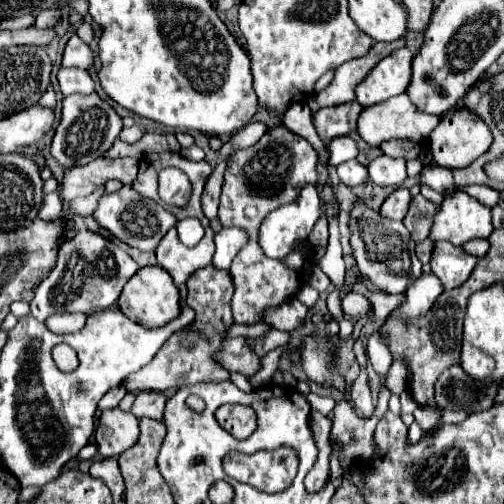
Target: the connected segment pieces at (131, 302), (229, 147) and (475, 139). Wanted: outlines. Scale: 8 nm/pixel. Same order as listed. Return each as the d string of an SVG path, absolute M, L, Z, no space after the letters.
M144 266L124 286L124 292L120 294L120 300L118 300L118 308L130 320L134 320L146 328L156 328L156 326L168 324L172 318L176 318L180 314L180 294L172 282L172 276L164 268Z
M252 121L224 143L218 154L227 158L237 150L253 146L266 132L266 129L267 125L264 122Z
M468 108L450 110L430 136L434 162L440 166L452 166L452 168L472 164L478 156L482 156L490 148L490 144L492 144L490 128L484 124L484 120L480 120L480 116L476 116L476 112Z

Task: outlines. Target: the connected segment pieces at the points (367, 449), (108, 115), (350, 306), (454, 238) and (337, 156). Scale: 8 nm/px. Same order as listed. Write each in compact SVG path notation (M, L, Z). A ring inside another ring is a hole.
M382 388L374 414L364 420L358 420L356 412L352 408L346 408L346 400L340 400L336 404L334 422L332 422L332 430L330 430L330 442L338 442L340 448L332 450L332 454L330 454L330 480L336 480L342 476L340 460L348 460L348 462L370 460L372 432L376 428L376 422L388 410L390 394L392 392L388 388Z
M98 92L88 96L72 94L62 100L62 122L56 128L56 136L52 140L52 156L64 166L72 168L76 164L88 164L94 158L100 158L118 138L122 130L122 118L114 112L114 108L104 102Z
M350 292L342 298L342 310L348 316L368 316L372 312L372 306L364 296Z
M456 192L438 204L430 240L448 240L462 246L474 238L488 238L492 230L490 208L482 206L466 192Z
M340 136L336 140L332 140L332 144L328 144L330 150L330 164L338 166L340 162L348 160L348 158L356 158L358 148L356 142L350 136Z

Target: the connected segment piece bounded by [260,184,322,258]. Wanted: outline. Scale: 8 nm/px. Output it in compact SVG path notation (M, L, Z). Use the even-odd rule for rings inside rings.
M308 184L300 190L300 196L294 202L272 210L264 218L264 222L260 226L260 244L262 244L264 254L270 258L284 258L292 250L294 240L310 236L310 232L312 232L314 224L320 220L320 216L322 216L322 206L320 206L320 198L318 198L318 190L316 190L316 186Z

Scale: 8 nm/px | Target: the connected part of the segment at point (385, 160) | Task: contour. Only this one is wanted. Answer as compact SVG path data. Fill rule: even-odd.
M382 154L368 164L368 172L378 186L402 186L406 180L406 160Z

